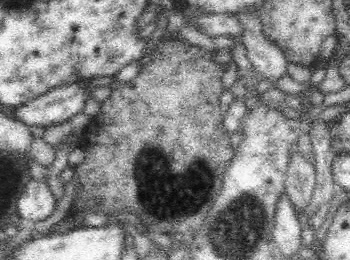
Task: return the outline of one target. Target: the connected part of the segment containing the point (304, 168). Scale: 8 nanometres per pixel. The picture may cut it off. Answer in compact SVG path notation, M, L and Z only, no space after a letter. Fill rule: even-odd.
M298 149L292 150L285 179L285 193L297 213L300 213L302 209L307 209L314 187L315 164L304 158Z

